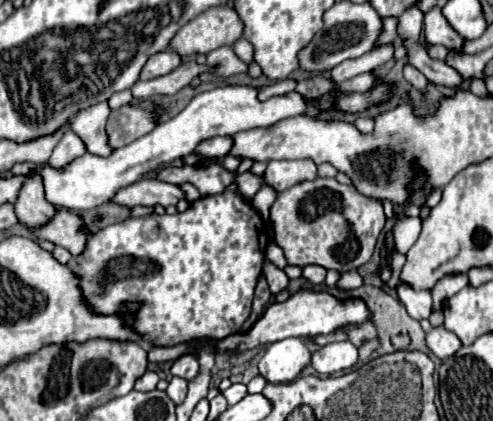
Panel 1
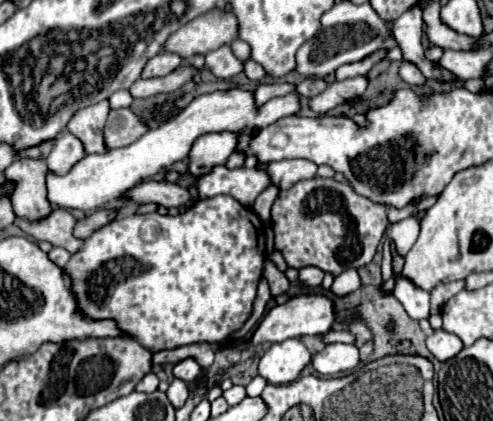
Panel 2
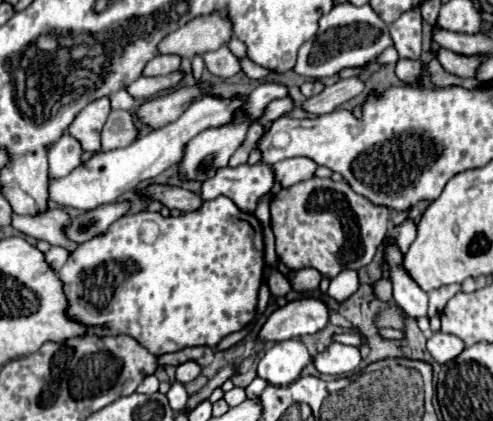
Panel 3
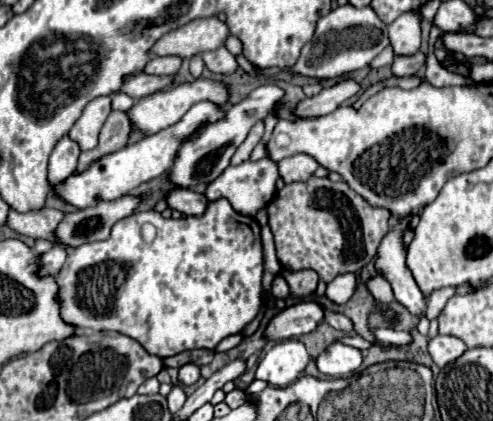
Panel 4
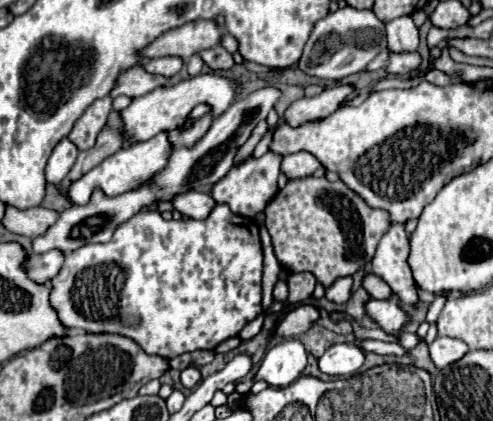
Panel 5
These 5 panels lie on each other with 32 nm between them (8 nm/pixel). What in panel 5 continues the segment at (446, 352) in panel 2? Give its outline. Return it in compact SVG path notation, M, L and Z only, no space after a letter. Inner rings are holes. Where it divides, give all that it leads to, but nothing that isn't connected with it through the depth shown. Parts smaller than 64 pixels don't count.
M438 336L430 344L430 356L432 356L432 362L436 364L438 370L458 362L466 352L468 352L468 346L462 340L456 340L456 338Z

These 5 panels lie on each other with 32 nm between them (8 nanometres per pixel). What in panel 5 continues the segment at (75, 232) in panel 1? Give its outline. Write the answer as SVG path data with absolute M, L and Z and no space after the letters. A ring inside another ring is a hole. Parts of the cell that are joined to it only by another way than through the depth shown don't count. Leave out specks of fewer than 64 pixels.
M6 204L2 226L14 234L36 238L36 236L40 236L40 232L44 232L44 228L48 228L48 224L52 224L52 220L56 220L54 210L46 210L46 208L38 208L38 206L20 210L16 206Z

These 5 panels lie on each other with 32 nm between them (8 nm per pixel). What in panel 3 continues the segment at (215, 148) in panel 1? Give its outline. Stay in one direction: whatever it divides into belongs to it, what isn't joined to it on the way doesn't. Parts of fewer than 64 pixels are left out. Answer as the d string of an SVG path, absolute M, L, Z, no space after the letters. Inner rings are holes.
M262 84L262 86L258 86L254 92L250 92L250 96L246 98L244 106L234 112L230 124L224 124L224 126L218 126L218 128L206 128L204 132L200 132L196 138L192 138L192 140L186 144L184 156L182 156L182 160L178 162L178 172L176 172L176 176L178 176L180 180L200 182L200 184L202 184L204 180L212 178L220 168L228 166L230 156L232 156L234 150L244 142L248 128L264 114L266 106L268 106L272 100L276 100L276 98L284 98L286 94L288 94L286 86L280 86L280 84Z

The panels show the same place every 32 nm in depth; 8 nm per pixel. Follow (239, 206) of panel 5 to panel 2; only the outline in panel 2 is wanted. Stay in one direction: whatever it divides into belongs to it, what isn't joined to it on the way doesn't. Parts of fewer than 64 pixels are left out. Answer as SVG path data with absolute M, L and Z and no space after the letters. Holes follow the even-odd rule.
M214 168L212 174L204 176L204 180L198 180L198 194L200 198L214 198L218 194L228 194L234 200L238 200L244 208L252 208L256 196L270 186L270 176L266 170L254 168Z

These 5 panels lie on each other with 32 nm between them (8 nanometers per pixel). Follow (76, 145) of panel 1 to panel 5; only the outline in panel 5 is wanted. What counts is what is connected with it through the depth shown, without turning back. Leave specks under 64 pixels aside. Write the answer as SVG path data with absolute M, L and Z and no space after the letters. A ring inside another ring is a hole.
M60 140L60 144L56 144L56 148L52 150L48 164L46 164L46 182L48 184L60 184L60 180L70 172L72 164L76 162L78 156L78 148L68 140Z

